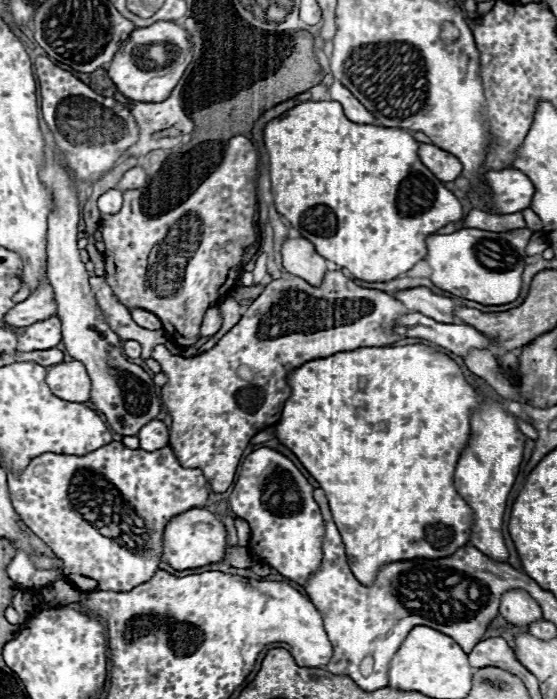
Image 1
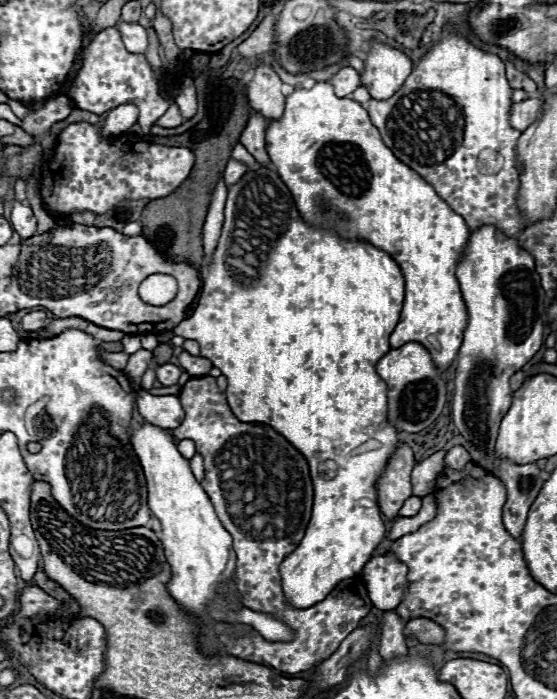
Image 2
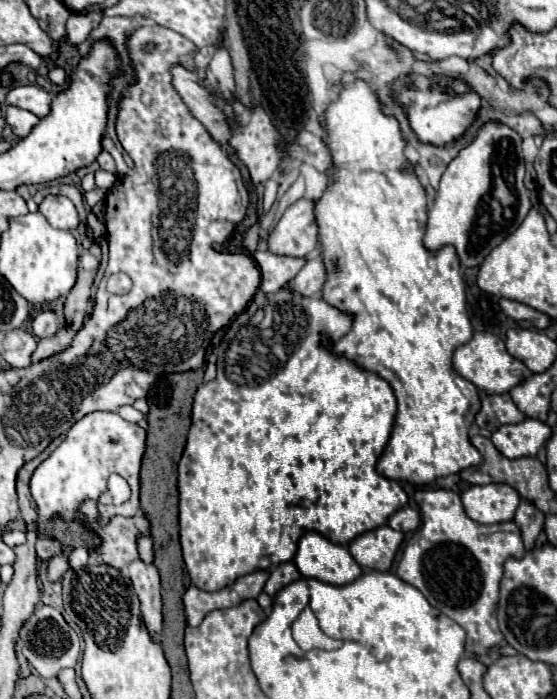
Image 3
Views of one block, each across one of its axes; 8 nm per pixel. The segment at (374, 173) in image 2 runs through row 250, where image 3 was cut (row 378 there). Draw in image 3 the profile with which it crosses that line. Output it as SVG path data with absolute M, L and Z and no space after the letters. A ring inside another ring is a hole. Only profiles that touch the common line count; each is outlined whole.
M354 80L354 84L344 86L342 92L338 94L338 98L328 106L326 110L326 130L328 130L328 146L332 150L332 158L334 158L334 182L332 186L328 186L328 190L324 192L324 196L316 202L316 220L320 226L320 242L322 242L322 260L328 272L328 280L322 288L322 298L336 306L338 310L350 312L354 314L354 324L352 330L338 342L332 344L332 350L336 354L344 354L346 358L356 360L362 368L376 372L378 376L382 376L394 390L396 400L398 400L398 414L396 414L396 422L394 422L394 430L392 436L388 440L388 446L384 450L384 454L378 460L378 472L390 480L402 480L402 482L410 482L414 486L428 486L432 484L436 478L444 478L450 474L458 474L470 466L478 466L480 462L484 462L482 454L470 444L468 438L468 430L476 418L476 410L480 410L480 394L478 388L464 380L454 368L452 368L452 354L458 346L462 346L464 342L468 342L472 338L472 326L470 326L470 318L466 312L466 292L464 292L464 280L460 276L460 262L456 258L456 250L452 246L444 246L438 252L428 252L422 244L424 238L424 230L426 230L426 192L422 188L422 184L418 182L418 178L412 172L402 172L402 166L410 164L404 156L404 138L400 134L400 126L392 116L382 114L382 108L372 92L372 86L366 80Z

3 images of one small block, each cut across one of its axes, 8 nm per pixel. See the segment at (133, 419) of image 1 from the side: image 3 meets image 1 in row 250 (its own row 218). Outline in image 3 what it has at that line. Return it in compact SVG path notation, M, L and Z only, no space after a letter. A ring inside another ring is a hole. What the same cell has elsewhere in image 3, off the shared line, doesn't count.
M46 196L40 204L40 212L58 230L76 230L80 224L78 212L72 200L66 196Z

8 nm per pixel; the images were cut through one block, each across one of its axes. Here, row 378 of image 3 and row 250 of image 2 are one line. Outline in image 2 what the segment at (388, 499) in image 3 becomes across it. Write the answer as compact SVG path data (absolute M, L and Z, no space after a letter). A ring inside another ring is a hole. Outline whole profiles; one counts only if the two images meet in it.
M256 164L254 170L248 170L236 184L230 186L228 190L228 200L226 200L226 210L224 210L224 226L222 234L218 238L216 250L212 254L212 262L208 264L208 272L202 284L202 292L196 304L196 310L192 312L190 318L182 320L172 332L174 336L182 336L186 340L196 340L200 344L200 356L208 358L216 368L222 370L222 374L228 378L228 388L226 388L226 398L236 414L238 420L242 422L264 422L276 428L288 442L292 442L294 448L298 448L304 458L310 464L310 476L314 482L314 508L312 508L312 518L306 528L304 538L296 546L294 552L290 552L282 564L280 564L280 580L282 580L282 592L286 596L286 602L292 608L310 608L318 602L322 602L342 580L352 578L362 572L364 564L372 558L372 552L384 538L384 522L380 516L378 508L378 498L376 498L376 480L380 472L384 470L388 458L396 450L396 444L404 440L404 434L396 432L396 428L390 426L386 430L388 420L386 420L386 384L376 376L376 362L390 350L388 338L392 330L398 324L402 302L404 302L404 276L400 266L380 248L362 242L362 240L344 240L336 232L322 228L322 226L310 226L304 222L300 216L292 194L288 192L286 184L280 180L276 168L270 166L260 166Z

